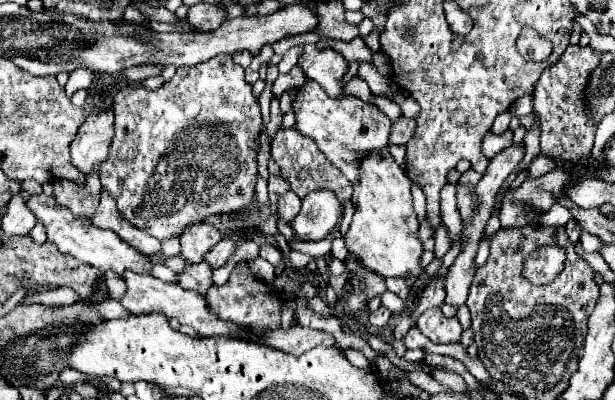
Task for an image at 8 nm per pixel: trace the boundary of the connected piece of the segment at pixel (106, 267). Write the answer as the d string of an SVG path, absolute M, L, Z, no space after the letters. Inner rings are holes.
M41 193L41 195L33 195L27 201L27 207L35 213L35 217L45 225L47 229L47 241L55 243L59 247L59 251L79 259L81 263L93 265L97 267L101 273L107 271L115 271L117 277L123 277L125 271L133 271L133 273L151 273L153 261L149 255L143 255L139 251L135 251L133 247L129 247L127 243L123 243L123 239L119 239L113 231L95 227L91 223L91 219L73 219L73 215L69 213L67 207L61 207L53 197Z

